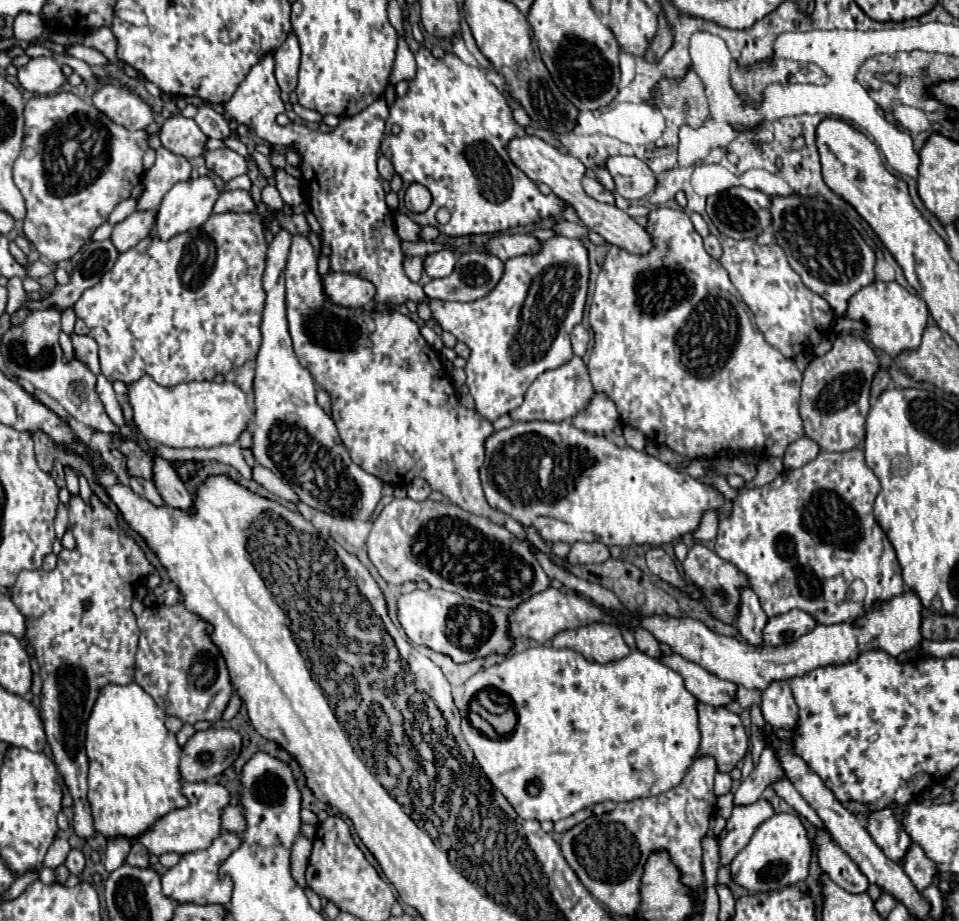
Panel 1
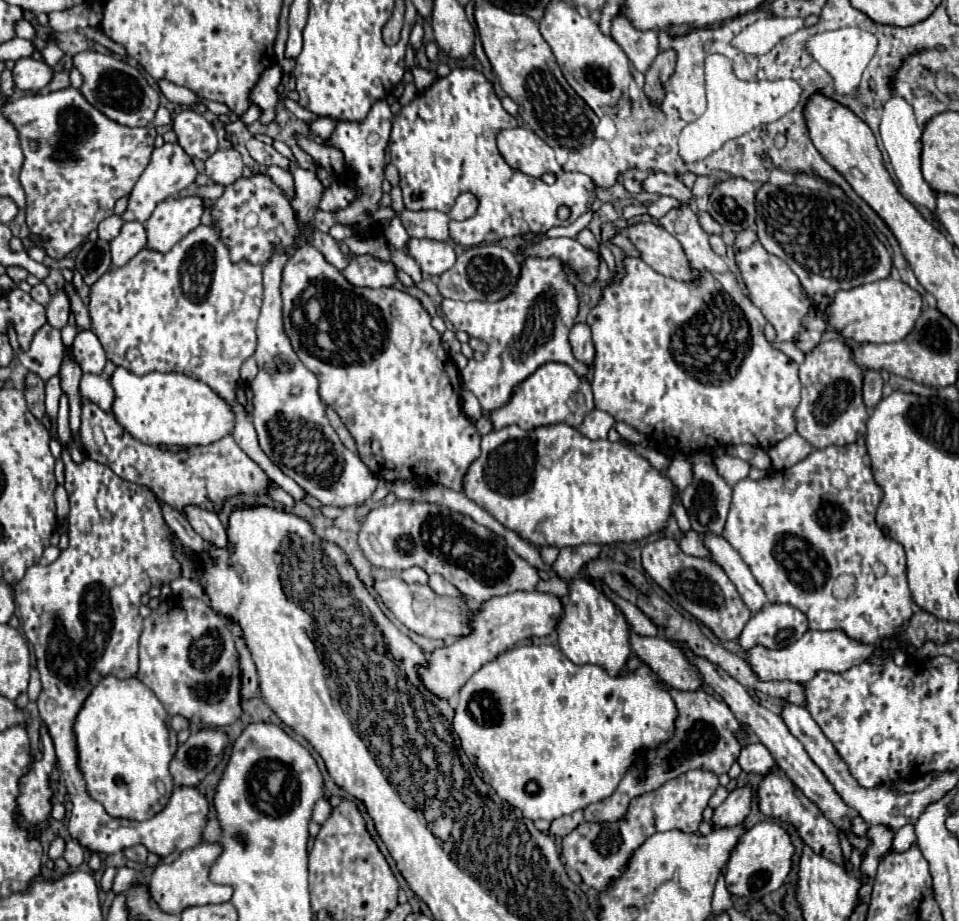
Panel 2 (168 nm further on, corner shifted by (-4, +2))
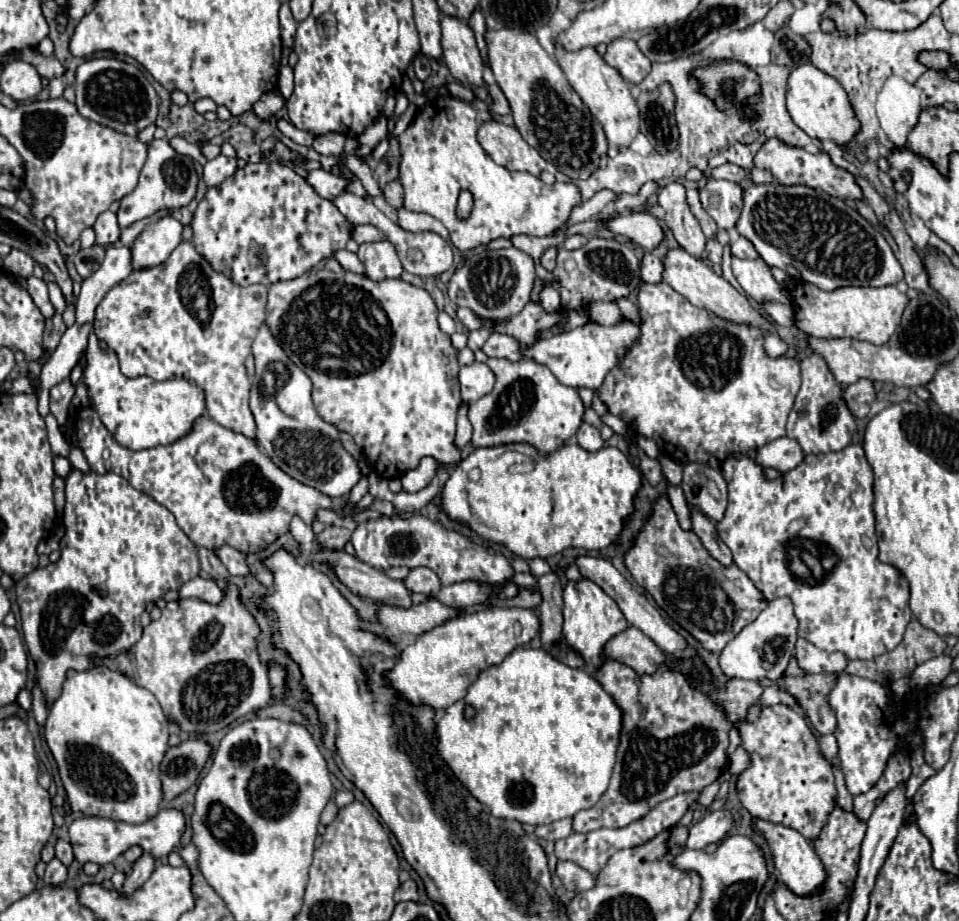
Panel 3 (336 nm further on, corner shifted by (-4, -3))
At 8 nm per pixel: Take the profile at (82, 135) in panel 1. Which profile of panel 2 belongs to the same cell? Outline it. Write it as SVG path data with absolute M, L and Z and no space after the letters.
M68 87L68 89L62 89L62 91L54 91L54 93L44 93L44 95L42 95L42 93L24 95L24 97L20 97L20 99L8 101L8 103L4 105L2 113L4 113L4 117L16 127L18 137L20 137L20 145L22 145L22 151L24 151L24 157L26 157L26 159L24 159L24 165L22 165L22 173L20 173L20 183L22 183L22 187L24 187L24 191L26 191L26 223L28 223L28 227L30 227L30 231L32 231L34 235L38 235L38 237L50 237L50 241L44 243L46 253L48 253L50 257L54 257L54 259L62 259L62 257L66 257L70 251L74 251L76 247L80 247L80 245L84 243L84 239L88 237L88 233L90 233L92 229L96 229L102 219L106 219L106 217L110 217L110 215L114 213L114 203L116 203L120 197L128 195L128 193L132 191L132 187L136 185L138 177L142 175L142 171L146 169L146 165L148 165L148 161L150 161L150 155L152 155L152 149L154 149L156 129L154 129L154 127L136 127L136 129L132 129L132 127L124 127L124 125L108 119L108 117L102 115L96 107L92 107L92 105L82 97L82 93L80 93L78 89L74 89L74 87Z

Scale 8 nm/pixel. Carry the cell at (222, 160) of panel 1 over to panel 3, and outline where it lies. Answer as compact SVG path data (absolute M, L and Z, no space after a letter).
M218 156L214 160L208 160L204 166L204 182L208 188L222 184L226 178L236 174L236 158L226 158L226 156Z

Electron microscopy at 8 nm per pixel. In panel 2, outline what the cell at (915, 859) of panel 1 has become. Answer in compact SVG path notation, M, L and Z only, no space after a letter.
M908 823L904 827L900 827L900 831L896 833L894 837L894 843L892 843L892 849L890 851L896 851L896 853L902 853L906 849L910 849L912 845L916 843L916 835L914 835L914 825Z

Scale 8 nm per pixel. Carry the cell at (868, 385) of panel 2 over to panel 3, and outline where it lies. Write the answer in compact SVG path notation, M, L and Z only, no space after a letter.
M866 378L850 384L844 388L844 400L848 402L848 408L856 418L866 418L870 412L872 402L876 400L876 390L874 384Z

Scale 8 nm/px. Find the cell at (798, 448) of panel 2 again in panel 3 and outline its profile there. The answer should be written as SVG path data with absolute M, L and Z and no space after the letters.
M788 436L778 438L774 442L768 442L762 450L756 454L756 464L762 468L774 468L778 472L788 472L796 468L804 460L804 452L800 444Z

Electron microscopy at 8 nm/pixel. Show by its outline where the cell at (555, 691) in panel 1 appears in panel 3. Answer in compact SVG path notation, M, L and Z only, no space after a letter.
M530 646L516 648L500 666L490 666L482 670L476 678L476 682L468 688L468 694L448 706L446 714L438 720L438 752L444 762L448 762L454 770L454 774L460 778L460 782L476 796L480 802L484 802L490 812L498 818L508 818L508 820L520 820L524 824L552 824L556 820L574 816L580 810L588 810L596 806L596 802L602 798L602 794L608 790L608 782L612 778L612 770L616 764L616 752L620 744L620 730L622 730L622 708L614 702L614 698L602 688L602 684L584 668L570 668L562 664L560 660L552 658L544 650L534 650Z

